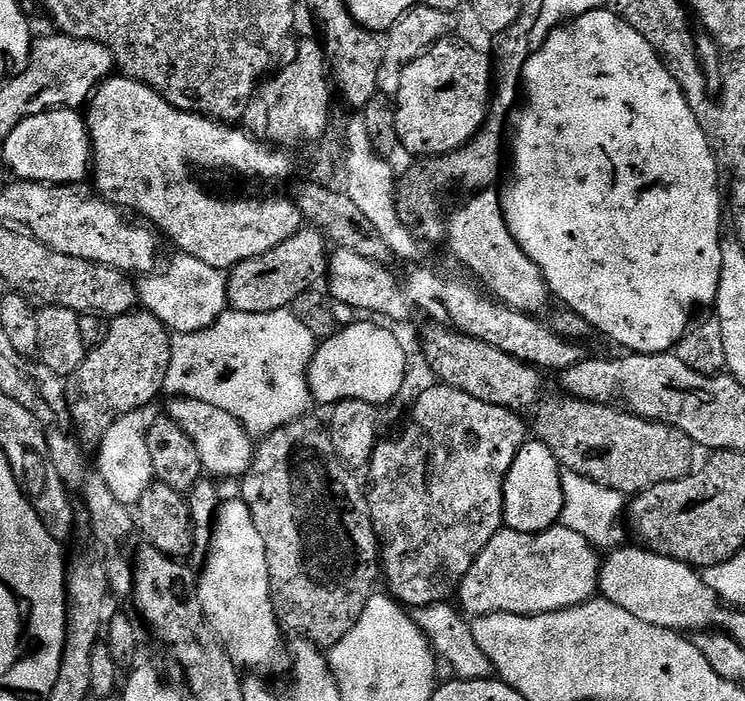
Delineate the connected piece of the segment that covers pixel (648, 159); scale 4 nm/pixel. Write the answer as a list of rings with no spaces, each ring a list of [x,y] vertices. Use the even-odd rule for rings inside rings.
[[[595,10],[585,13],[583,16],[580,16],[574,20],[569,21],[568,23],[561,24],[560,27],[555,28],[549,36],[546,38],[544,44],[541,48],[537,50],[536,53],[528,61],[525,62],[525,68],[523,68],[521,76],[521,89],[524,97],[524,103],[526,104],[519,109],[518,115],[514,120],[514,131],[510,136],[510,148],[512,144],[512,162],[510,164],[510,170],[505,173],[503,182],[501,183],[499,193],[500,193],[500,202],[501,208],[503,210],[503,216],[507,224],[507,228],[510,234],[513,236],[514,242],[520,246],[527,258],[532,262],[538,265],[540,268],[545,282],[549,287],[551,295],[558,301],[558,299],[564,303],[564,305],[569,311],[575,312],[583,321],[588,323],[589,327],[595,332],[595,330],[602,334],[606,339],[614,342],[616,345],[624,348],[623,351],[634,353],[634,354],[646,354],[646,355],[656,355],[659,352],[670,351],[673,347],[680,343],[685,332],[689,329],[690,325],[693,323],[694,318],[692,318],[692,311],[695,308],[702,308],[702,310],[708,308],[708,304],[712,301],[711,291],[717,291],[719,286],[719,276],[720,276],[720,267],[722,266],[722,254],[721,251],[716,250],[716,185],[715,185],[715,172],[712,172],[712,176],[704,176],[704,172],[688,172],[688,168],[696,168],[696,160],[704,160],[704,148],[700,148],[700,156],[696,156],[696,148],[692,148],[692,140],[704,140],[700,135],[700,130],[697,128],[695,121],[692,118],[692,114],[688,112],[688,108],[685,108],[684,101],[681,98],[675,96],[676,84],[672,83],[672,80],[665,76],[665,73],[660,64],[656,63],[656,57],[652,55],[652,51],[649,51],[648,47],[645,47],[644,40],[638,38],[638,31],[633,30],[627,32],[625,26],[619,23],[616,23],[616,20],[613,19],[614,13],[610,13],[607,10]],[[598,36],[598,42],[600,46],[604,46],[604,40],[610,40],[612,44],[622,44],[626,56],[628,56],[628,66],[630,66],[630,74],[632,76],[626,76],[618,70],[616,62],[618,62],[618,56],[614,56],[610,62],[614,62],[612,66],[608,66],[604,60],[604,52],[600,48],[600,52],[592,52],[592,42],[594,38]],[[652,156],[660,156],[660,160],[664,160],[664,164],[656,164],[656,168],[668,168],[668,172],[676,172],[676,168],[684,168],[684,176],[552,176],[552,168],[584,168],[584,164],[592,164],[592,168],[616,168],[616,164],[652,164]]]

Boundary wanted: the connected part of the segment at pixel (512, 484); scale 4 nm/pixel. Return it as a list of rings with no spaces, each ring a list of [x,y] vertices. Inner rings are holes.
[[[532,438],[521,444],[503,482],[502,522],[512,530],[534,534],[555,526],[566,509],[562,467],[553,450]]]

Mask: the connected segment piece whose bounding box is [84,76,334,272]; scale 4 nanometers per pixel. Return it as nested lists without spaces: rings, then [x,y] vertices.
[[[117,76],[109,77],[92,94],[84,119],[90,140],[90,176],[96,194],[121,211],[140,216],[141,221],[156,229],[164,238],[166,236],[180,250],[181,255],[203,262],[217,272],[229,271],[242,261],[277,249],[302,228],[302,211],[295,201],[292,203],[284,198],[223,201],[202,189],[192,167],[212,168],[220,172],[227,166],[236,169],[238,176],[260,176],[264,180],[286,180],[296,170],[298,178],[306,180],[310,178],[313,169],[314,172],[319,171],[318,165],[322,164],[326,154],[334,154],[328,139],[321,138],[311,141],[311,149],[304,159],[295,158],[292,153],[282,149],[285,147],[250,134],[248,136],[236,128],[237,125],[179,108],[175,103],[166,102],[150,87]]]

